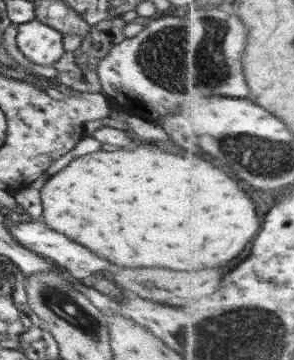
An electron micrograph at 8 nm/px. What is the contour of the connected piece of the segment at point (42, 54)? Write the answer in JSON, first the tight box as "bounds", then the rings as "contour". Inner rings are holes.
{"bounds":[17,18,65,66],"contour":[[[35,18],[17,27],[17,48],[30,62],[49,66],[65,53],[64,34],[47,23]]]}

